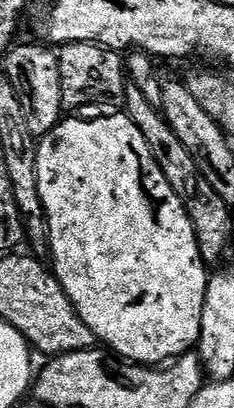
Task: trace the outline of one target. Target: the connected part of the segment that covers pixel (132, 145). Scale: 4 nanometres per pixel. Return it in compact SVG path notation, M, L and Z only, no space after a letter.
M127 114L120 116L100 116L97 120L61 119L45 136L39 137L38 150L38 194L42 198L44 216L48 219L48 247L50 249L50 268L56 280L66 290L70 302L78 310L82 322L90 326L97 341L105 349L111 350L119 359L145 366L164 366L175 361L185 352L193 351L199 345L202 330L202 306L206 298L206 290L210 279L209 269L200 257L198 242L194 234L194 226L170 182L166 182L166 174L154 162L154 154L150 154L150 146L146 146L146 138L142 138L142 130L134 126Z

